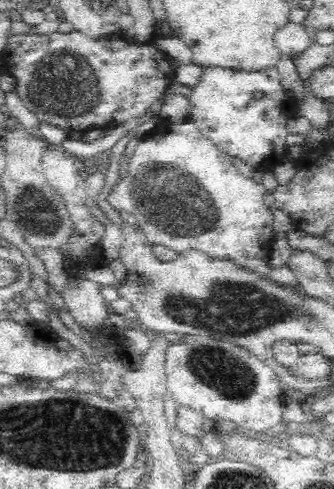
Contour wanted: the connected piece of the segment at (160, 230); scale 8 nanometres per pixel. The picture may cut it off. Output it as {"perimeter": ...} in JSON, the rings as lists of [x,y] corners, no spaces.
{"perimeter":[[[187,120],[182,123],[171,124],[170,130],[166,131],[166,133],[158,133],[158,135],[153,134],[144,137],[138,140],[134,150],[132,157],[128,159],[128,170],[126,171],[126,174],[113,185],[112,192],[107,197],[107,201],[114,210],[133,215],[137,219],[139,227],[152,246],[160,244],[164,247],[168,247],[168,249],[177,251],[179,254],[188,250],[198,249],[204,253],[208,253],[210,257],[228,257],[229,259],[234,259],[235,263],[245,267],[245,269],[253,270],[256,273],[271,279],[271,281],[275,281],[275,283],[280,286],[296,285],[297,277],[287,265],[272,269],[270,263],[268,263],[268,255],[270,255],[270,247],[272,245],[273,233],[275,231],[272,230],[274,218],[272,217],[270,208],[264,203],[264,186],[261,183],[254,181],[254,179],[244,177],[244,175],[236,169],[234,159],[222,152],[221,149],[218,149],[218,146],[209,137],[206,137],[193,121]]]}

